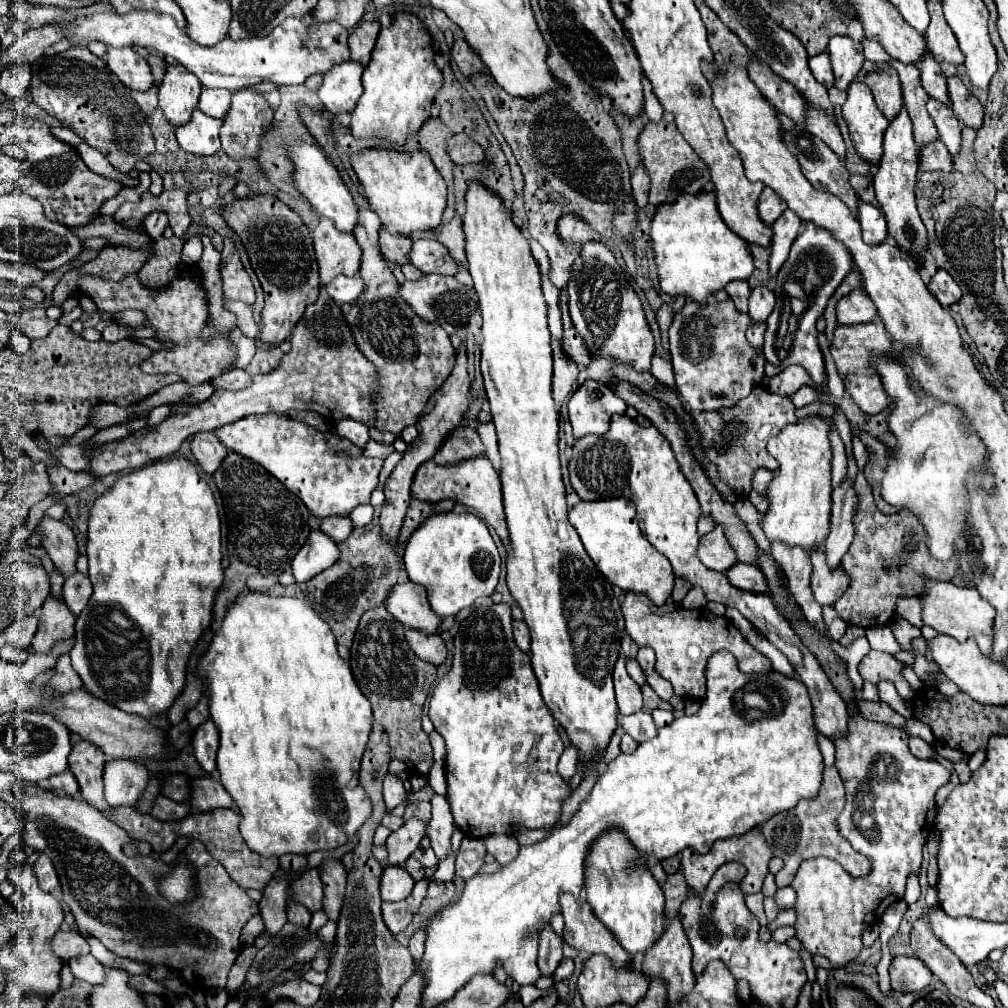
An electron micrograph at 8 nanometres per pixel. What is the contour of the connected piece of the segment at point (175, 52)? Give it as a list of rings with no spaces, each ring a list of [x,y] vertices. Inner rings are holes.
[[[34,7],[26,13],[26,25],[30,29],[36,29],[44,23],[62,21],[68,27],[68,39],[76,45],[84,45],[88,41],[104,41],[112,47],[144,47],[148,51],[156,51],[160,55],[170,55],[178,63],[182,63],[188,71],[192,71],[204,87],[208,89],[244,89],[256,83],[276,83],[276,85],[296,85],[304,83],[306,77],[314,73],[326,73],[332,65],[338,65],[348,59],[348,29],[340,29],[336,23],[328,25],[316,25],[312,21],[312,15],[300,19],[290,17],[284,21],[284,25],[276,27],[268,37],[252,37],[246,41],[232,41],[224,39],[216,45],[204,47],[196,41],[192,41],[182,29],[176,27],[172,17],[152,11],[132,11],[126,15],[118,13],[94,13],[92,17],[72,17],[64,9],[58,7]]]

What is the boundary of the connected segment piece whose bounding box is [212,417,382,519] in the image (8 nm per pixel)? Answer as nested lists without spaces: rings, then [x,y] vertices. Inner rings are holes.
[[[244,417],[244,421],[222,425],[212,433],[220,437],[228,451],[262,465],[320,519],[348,515],[356,505],[368,503],[378,485],[380,459],[366,459],[362,457],[362,449],[356,449],[348,439],[336,433],[320,433],[290,417]]]

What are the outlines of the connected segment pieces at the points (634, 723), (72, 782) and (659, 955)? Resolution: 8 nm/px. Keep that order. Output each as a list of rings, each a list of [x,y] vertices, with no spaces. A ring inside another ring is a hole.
[[[648,711],[623,716],[620,720],[620,725],[624,732],[638,743],[644,743],[644,741],[648,741],[648,739],[652,739],[656,735],[656,725],[654,725],[652,715]]]
[[[66,769],[60,775],[54,775],[54,777],[46,779],[46,787],[50,787],[56,793],[64,793],[64,795],[72,795],[72,797],[80,795],[80,787],[78,787],[76,777],[72,775],[70,769]]]
[[[674,919],[672,925],[666,927],[664,937],[660,937],[660,941],[644,955],[642,973],[648,979],[662,979],[664,981],[666,991],[668,991],[668,999],[666,999],[668,1005],[678,1003],[684,995],[688,995],[694,989],[696,977],[692,973],[692,947],[690,947],[690,943],[686,939],[686,933],[684,933],[678,919]]]

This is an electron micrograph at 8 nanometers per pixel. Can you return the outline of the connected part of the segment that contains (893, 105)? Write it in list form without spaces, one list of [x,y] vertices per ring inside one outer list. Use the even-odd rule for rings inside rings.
[[[864,61],[856,79],[870,85],[876,105],[888,117],[888,121],[892,121],[902,111],[904,101],[900,93],[900,81],[888,63]]]

